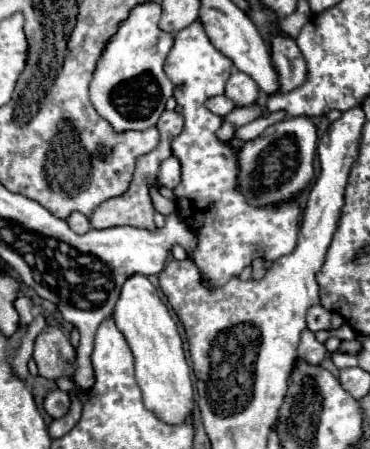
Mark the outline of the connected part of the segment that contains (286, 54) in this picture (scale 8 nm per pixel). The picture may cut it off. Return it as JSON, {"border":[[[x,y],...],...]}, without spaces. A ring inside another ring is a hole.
{"border":[[[276,32],[272,34],[272,64],[278,74],[278,92],[290,92],[306,80],[306,62],[294,38]]]}

